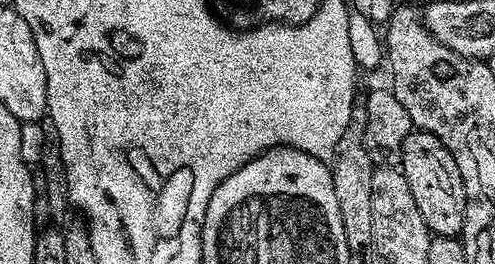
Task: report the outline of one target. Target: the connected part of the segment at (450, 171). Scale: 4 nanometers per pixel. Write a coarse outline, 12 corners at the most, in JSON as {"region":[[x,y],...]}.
{"region":[[413,129],[398,167],[433,236],[464,230],[450,149]]}

